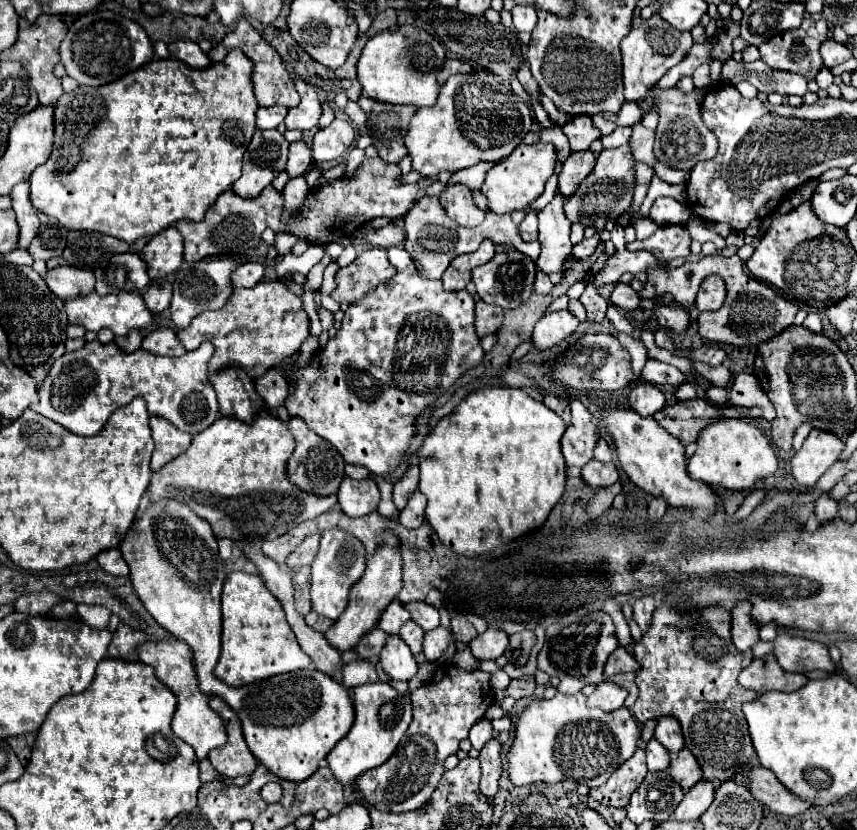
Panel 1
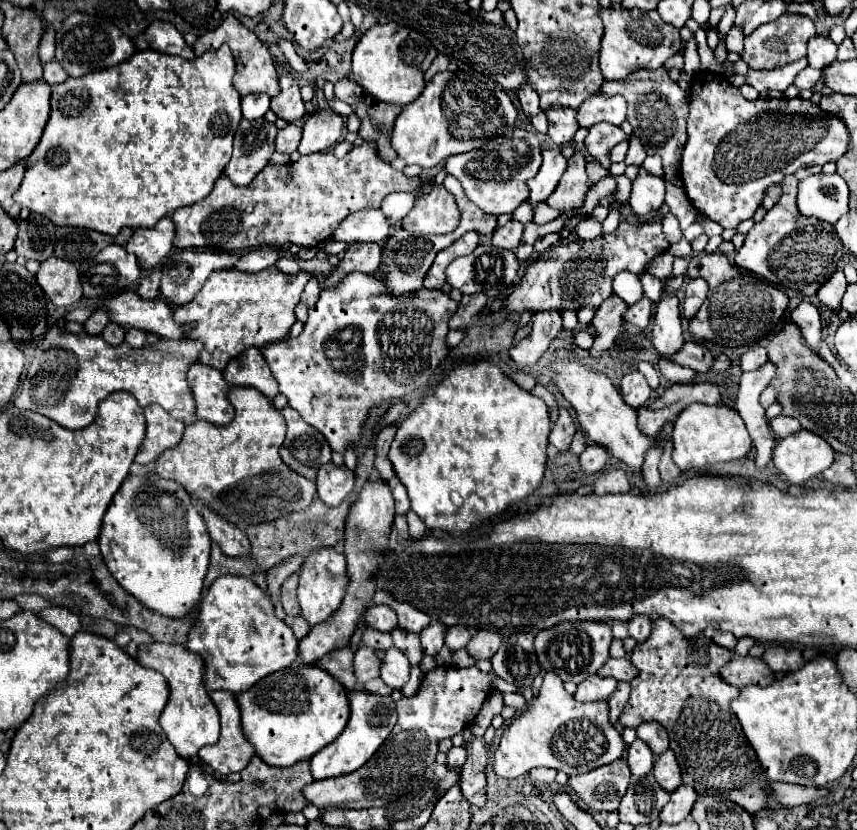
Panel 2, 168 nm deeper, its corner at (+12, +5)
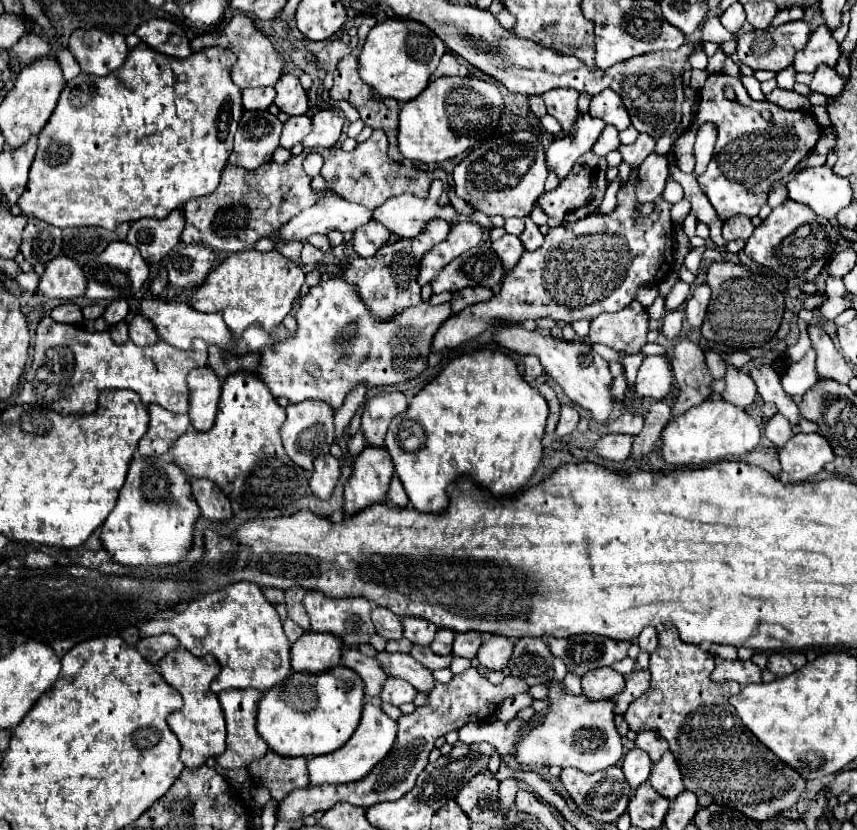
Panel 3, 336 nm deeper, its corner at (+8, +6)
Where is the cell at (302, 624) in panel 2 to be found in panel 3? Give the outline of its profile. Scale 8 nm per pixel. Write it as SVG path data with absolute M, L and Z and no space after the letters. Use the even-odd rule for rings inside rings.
M287 618L285 622L283 622L283 628L285 628L285 636L289 638L289 642L295 642L305 630L299 626L299 624L295 624L291 618Z

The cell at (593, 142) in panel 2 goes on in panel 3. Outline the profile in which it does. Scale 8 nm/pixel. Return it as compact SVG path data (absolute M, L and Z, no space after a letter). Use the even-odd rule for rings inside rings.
M605 126L605 130L601 132L599 140L595 142L595 146L591 148L597 156L607 156L613 150L619 150L621 142L619 142L619 130L615 126Z

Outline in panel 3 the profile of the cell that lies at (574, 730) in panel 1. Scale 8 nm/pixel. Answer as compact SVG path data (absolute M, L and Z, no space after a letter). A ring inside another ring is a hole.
M549 682L549 710L543 720L529 728L515 746L515 762L521 766L573 766L587 774L605 770L609 766L619 764L623 758L621 736L613 724L613 702L597 700L591 702L585 696L569 694L563 688L563 682Z

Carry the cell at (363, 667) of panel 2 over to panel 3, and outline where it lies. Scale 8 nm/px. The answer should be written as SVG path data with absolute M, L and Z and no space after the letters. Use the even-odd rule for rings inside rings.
M375 652L375 660L379 666L389 674L407 680L411 686L415 686L419 692L429 694L433 688L433 674L425 666L421 666L413 656L401 654L401 652Z

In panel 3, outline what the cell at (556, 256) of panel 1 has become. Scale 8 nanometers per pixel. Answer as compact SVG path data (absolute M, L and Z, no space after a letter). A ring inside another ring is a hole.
M587 114L575 122L575 128L571 128L567 136L553 140L547 150L547 168L557 176L559 182L571 172L575 160L591 150L603 128L603 120L595 120Z

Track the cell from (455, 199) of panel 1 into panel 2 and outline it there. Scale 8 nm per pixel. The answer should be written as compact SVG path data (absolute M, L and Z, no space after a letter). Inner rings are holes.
M363 141L363 145L353 147L343 159L337 159L333 153L313 153L303 155L293 163L287 165L267 165L249 185L237 187L229 181L229 177L221 175L215 183L213 191L199 203L191 207L181 207L173 213L175 221L175 239L173 245L179 249L211 249L221 253L231 253L239 249L253 249L263 245L283 245L283 243L295 243L299 247L317 247L319 243L327 241L341 219L345 219L349 213L357 209L379 209L385 195L395 191L407 191L417 193L415 205L403 219L402 226L410 224L410 213L418 213L425 210L425 229L421 227L419 233L447 233L447 229L455 229L459 225L459 207L455 203L455 197L443 187L435 185L433 179L429 179L431 191L423 193L423 183L419 177L407 177L401 171L393 169L389 163L381 161L377 155L375 141Z

